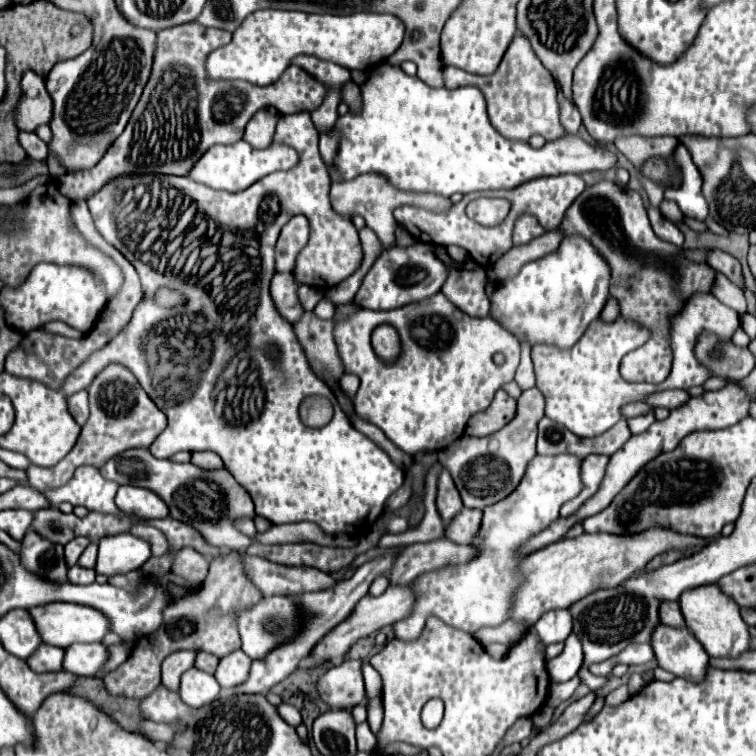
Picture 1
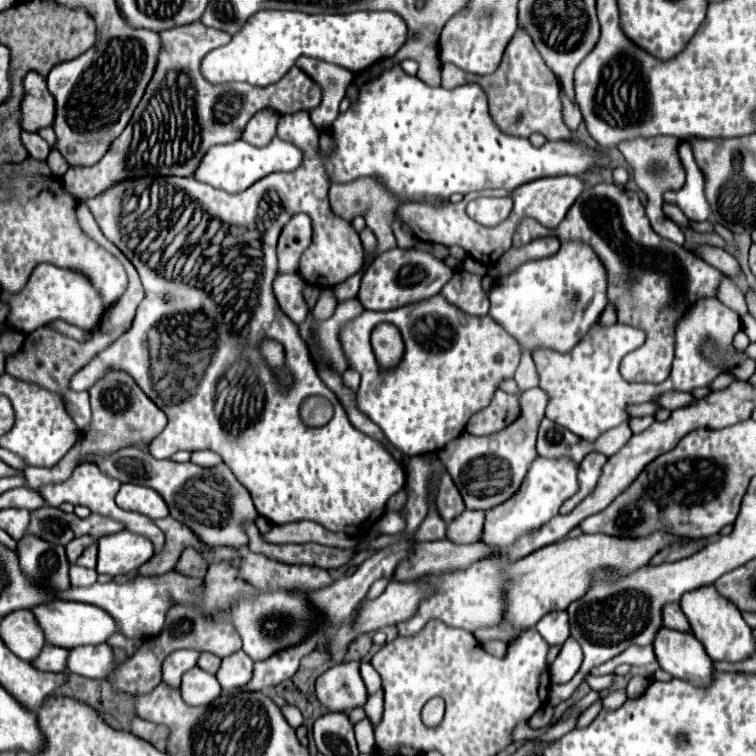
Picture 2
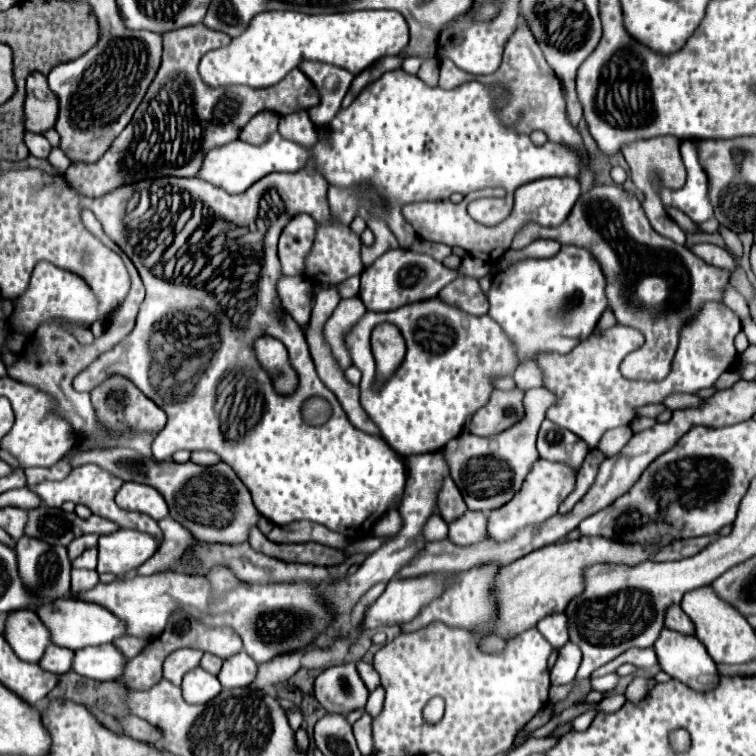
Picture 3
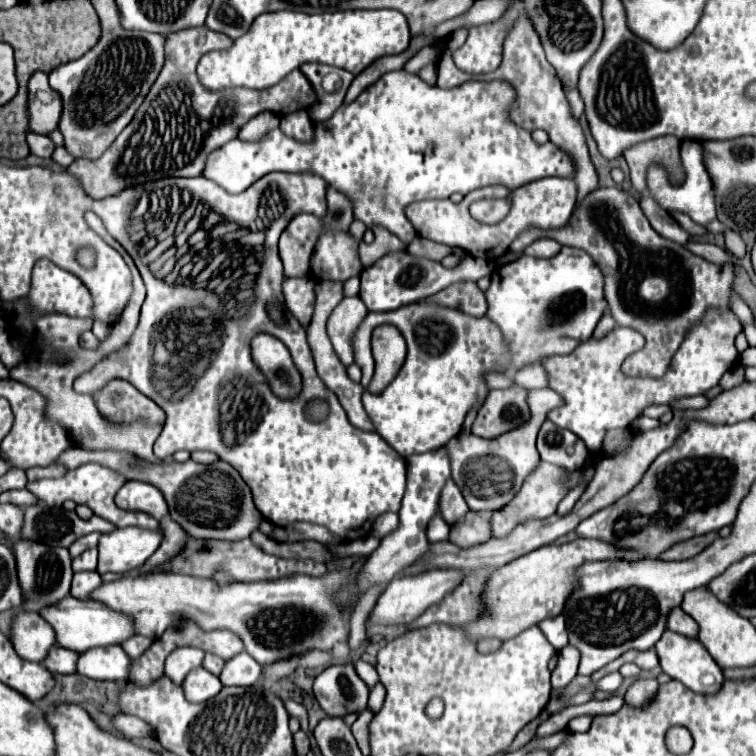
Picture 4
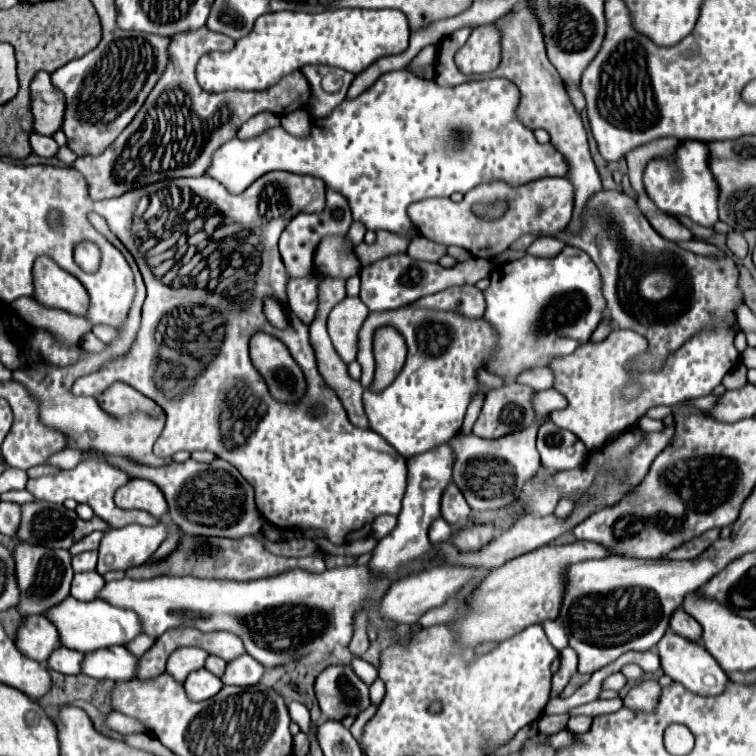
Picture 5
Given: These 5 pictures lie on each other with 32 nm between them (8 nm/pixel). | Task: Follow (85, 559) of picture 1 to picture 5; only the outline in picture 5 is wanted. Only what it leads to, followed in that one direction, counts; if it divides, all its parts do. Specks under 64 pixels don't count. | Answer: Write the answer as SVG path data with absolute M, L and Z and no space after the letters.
M84 552L84 554L78 554L78 556L72 556L74 572L96 570L96 558L98 558L98 552Z

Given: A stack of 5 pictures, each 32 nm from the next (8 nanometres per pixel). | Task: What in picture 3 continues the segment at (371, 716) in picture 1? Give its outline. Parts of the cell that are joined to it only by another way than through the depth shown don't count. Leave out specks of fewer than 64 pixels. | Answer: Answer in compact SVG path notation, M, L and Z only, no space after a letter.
M378 686L374 692L370 692L370 698L368 698L368 704L366 704L366 712L374 718L380 714L380 708L382 708L382 702L384 702L384 688Z

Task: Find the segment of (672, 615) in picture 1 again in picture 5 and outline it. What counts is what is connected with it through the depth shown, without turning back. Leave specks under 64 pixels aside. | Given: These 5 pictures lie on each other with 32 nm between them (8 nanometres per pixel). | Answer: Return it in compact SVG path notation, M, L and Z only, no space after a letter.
M678 608L676 616L672 616L670 628L672 628L672 632L676 632L678 636L684 636L686 640L702 642L702 626L690 614L686 614L682 608Z

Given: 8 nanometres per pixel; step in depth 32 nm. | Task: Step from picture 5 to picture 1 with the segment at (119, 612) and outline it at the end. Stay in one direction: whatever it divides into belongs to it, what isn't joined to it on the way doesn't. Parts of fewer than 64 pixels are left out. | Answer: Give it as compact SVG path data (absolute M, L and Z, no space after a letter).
M50 602L44 606L30 608L30 612L32 618L36 618L36 628L40 628L40 636L44 636L44 642L58 648L68 648L76 642L86 642L86 644L102 642L102 638L112 630L108 616L90 606L80 606L70 602Z

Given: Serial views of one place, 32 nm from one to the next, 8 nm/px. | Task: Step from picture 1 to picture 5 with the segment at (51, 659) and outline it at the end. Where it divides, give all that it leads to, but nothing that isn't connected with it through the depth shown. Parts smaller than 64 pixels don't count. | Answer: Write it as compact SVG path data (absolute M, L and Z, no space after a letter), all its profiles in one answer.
M60 646L52 654L52 660L48 660L48 666L52 670L56 670L56 672L70 674L70 676L78 676L78 674L82 674L82 662L84 662L84 654L82 652Z

